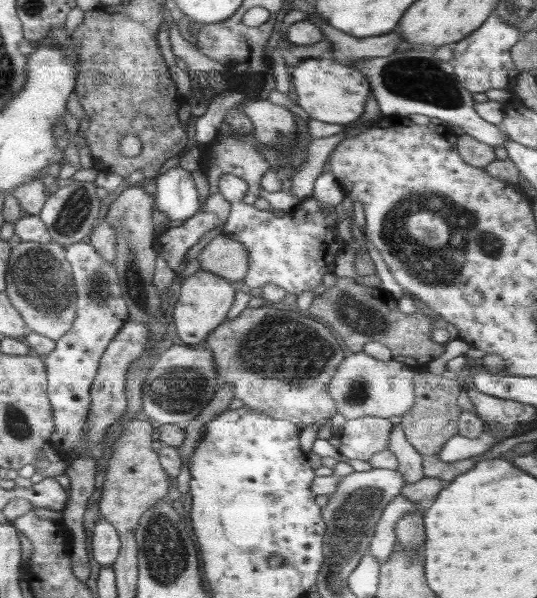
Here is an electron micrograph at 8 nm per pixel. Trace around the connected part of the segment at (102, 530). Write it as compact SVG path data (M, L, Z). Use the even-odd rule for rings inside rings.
M101 514L96 519L92 538L92 553L96 563L99 563L99 567L114 567L121 549L122 540L116 528Z

